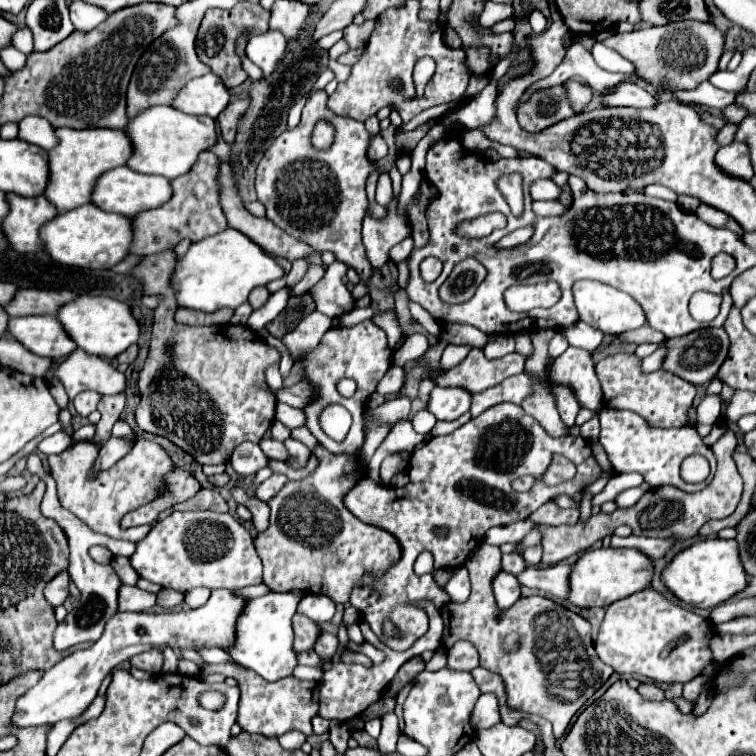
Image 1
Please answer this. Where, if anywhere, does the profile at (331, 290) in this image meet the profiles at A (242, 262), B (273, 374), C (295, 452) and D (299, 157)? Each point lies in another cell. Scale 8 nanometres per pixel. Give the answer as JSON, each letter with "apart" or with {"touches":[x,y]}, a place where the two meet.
{"A":"apart","B":"apart","C":"apart","D":{"touches":[343,263]}}

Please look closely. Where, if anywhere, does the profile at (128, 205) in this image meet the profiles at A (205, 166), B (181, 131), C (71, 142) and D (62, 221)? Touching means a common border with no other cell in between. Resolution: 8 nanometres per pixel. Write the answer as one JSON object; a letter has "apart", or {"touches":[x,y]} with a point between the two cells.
{"A":{"touches":[157,206]},"B":{"touches":[147,173]},"C":{"touches":[99,176]},"D":{"touches":[108,211]}}

